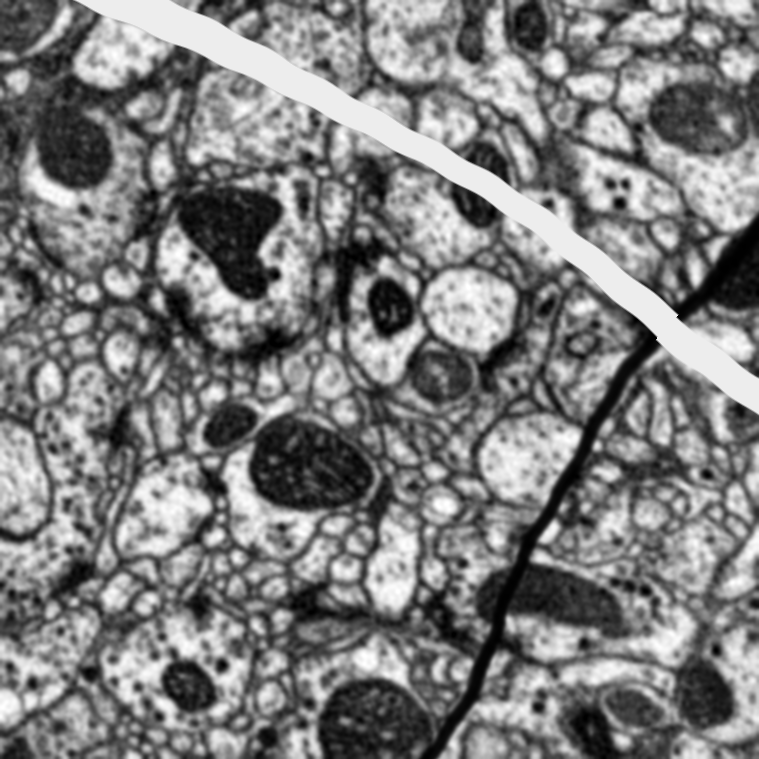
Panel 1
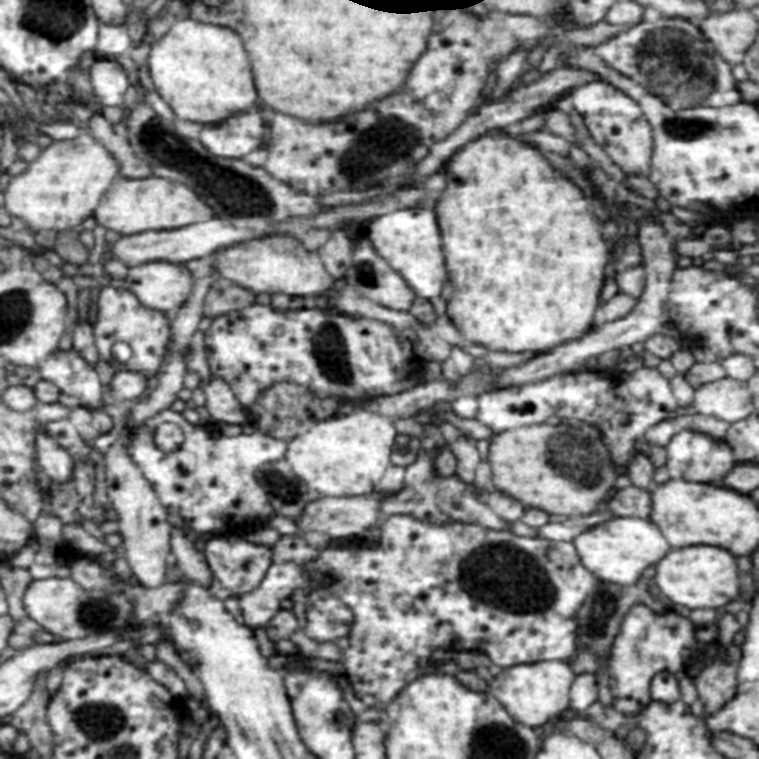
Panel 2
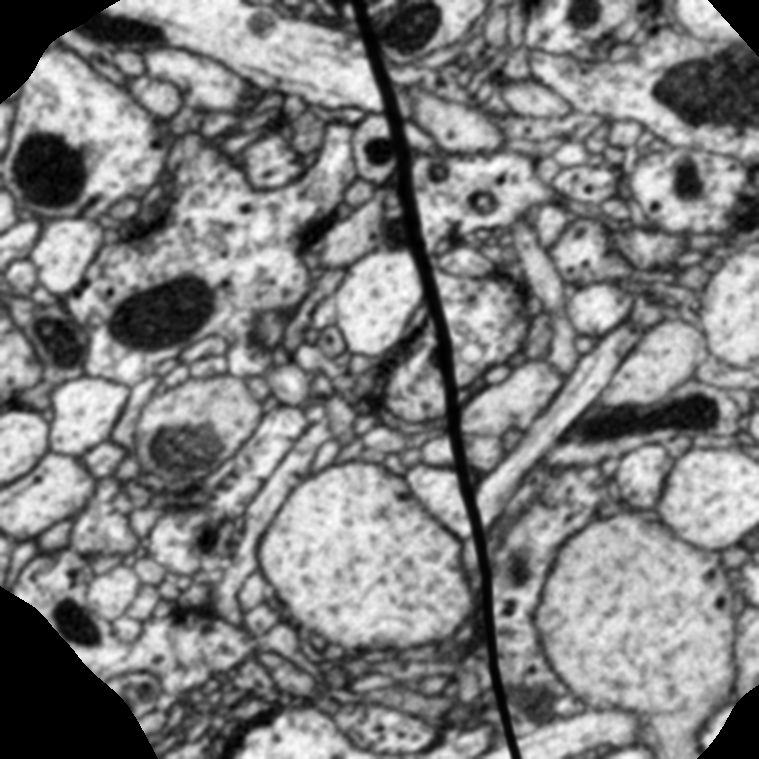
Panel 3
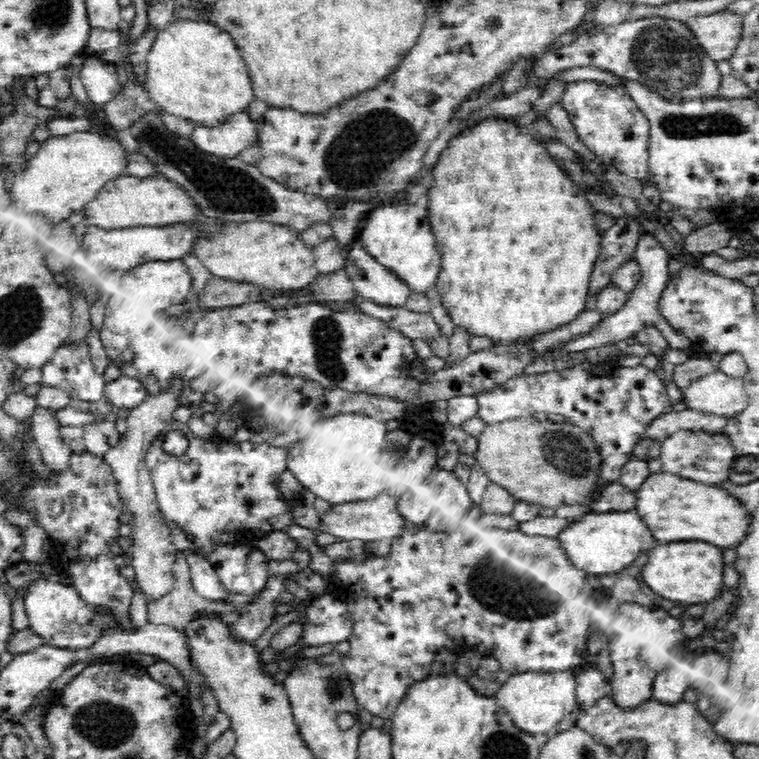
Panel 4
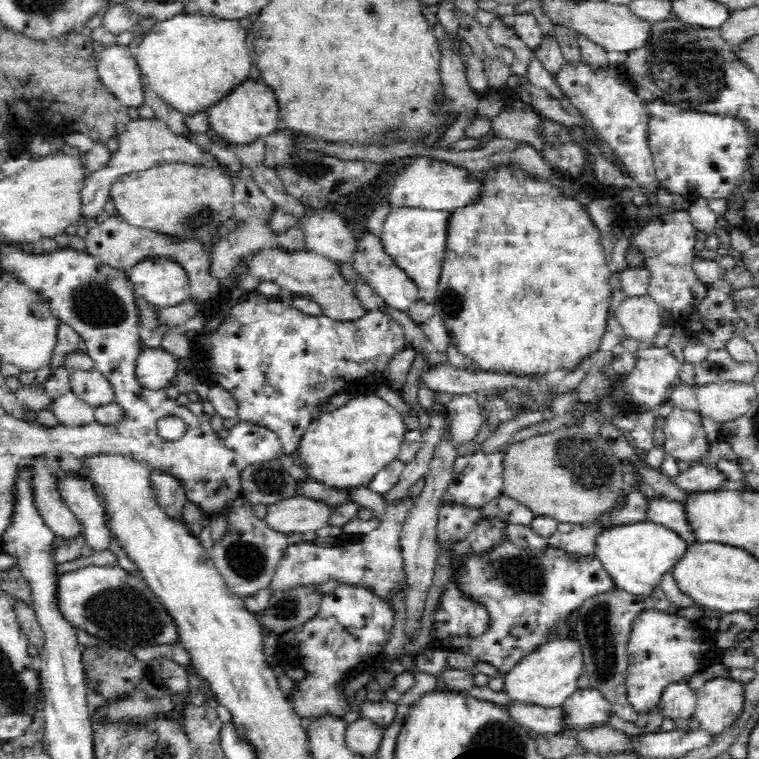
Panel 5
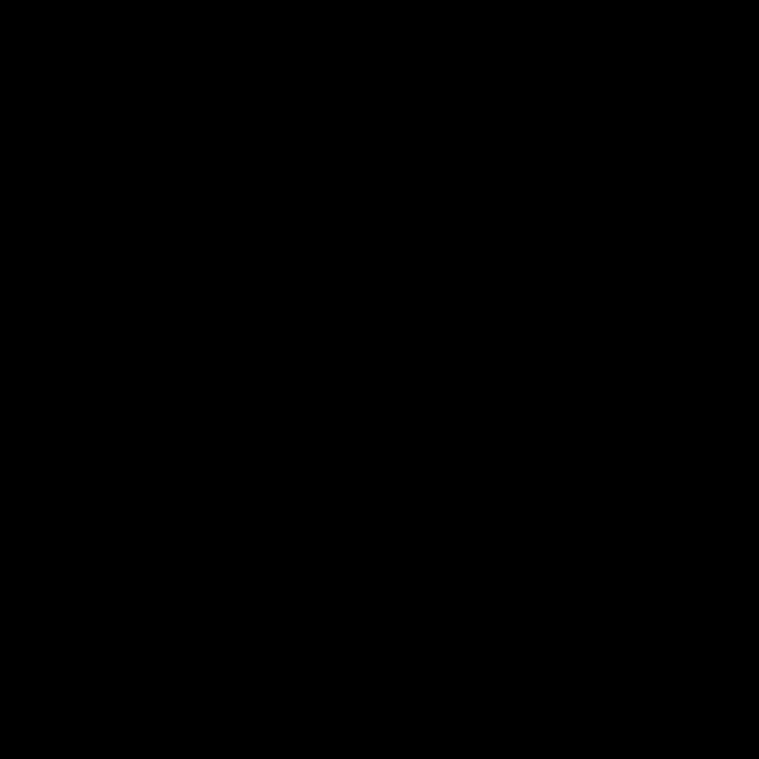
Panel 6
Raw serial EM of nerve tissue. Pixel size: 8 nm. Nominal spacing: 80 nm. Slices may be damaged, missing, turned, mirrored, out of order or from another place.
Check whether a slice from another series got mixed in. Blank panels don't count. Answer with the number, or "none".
1

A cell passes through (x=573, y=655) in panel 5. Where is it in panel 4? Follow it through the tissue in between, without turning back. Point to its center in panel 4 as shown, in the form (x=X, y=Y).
(x=536, y=700)

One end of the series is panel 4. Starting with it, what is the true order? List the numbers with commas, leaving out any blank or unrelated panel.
4, 2, 3, 5

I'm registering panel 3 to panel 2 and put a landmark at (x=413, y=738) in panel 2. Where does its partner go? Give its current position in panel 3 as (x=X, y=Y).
(x=127, y=131)

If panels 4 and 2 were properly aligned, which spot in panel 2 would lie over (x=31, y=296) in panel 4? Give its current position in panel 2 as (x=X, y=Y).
(x=25, y=292)

